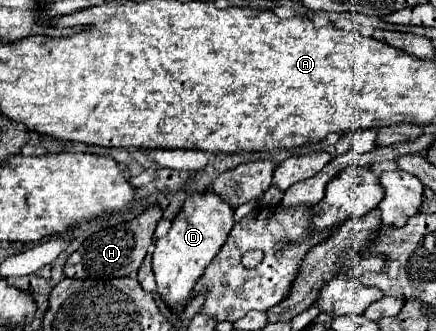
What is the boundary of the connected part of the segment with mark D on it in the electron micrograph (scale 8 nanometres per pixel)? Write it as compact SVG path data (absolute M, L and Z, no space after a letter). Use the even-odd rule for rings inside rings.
M195 192L185 200L181 212L173 218L169 232L155 242L153 272L157 280L157 292L169 306L183 310L191 300L193 286L203 276L215 254L221 250L235 224L233 214L235 210L215 192Z

